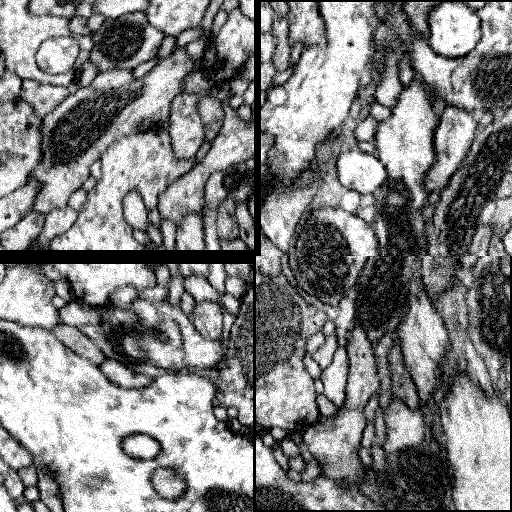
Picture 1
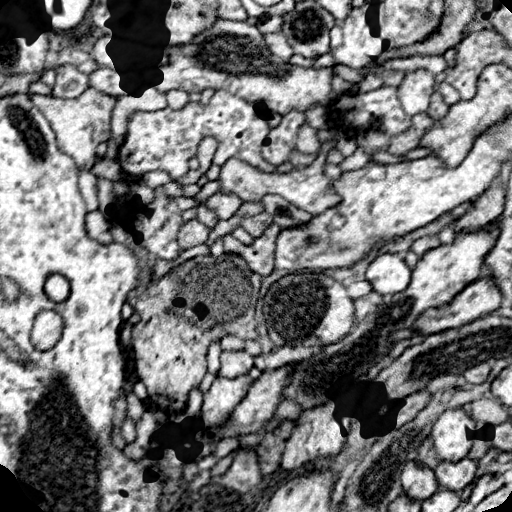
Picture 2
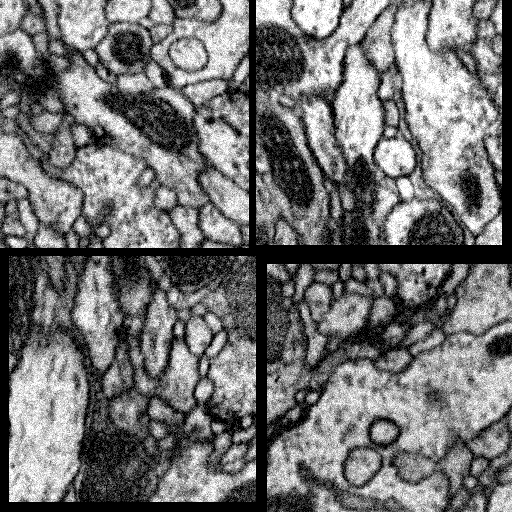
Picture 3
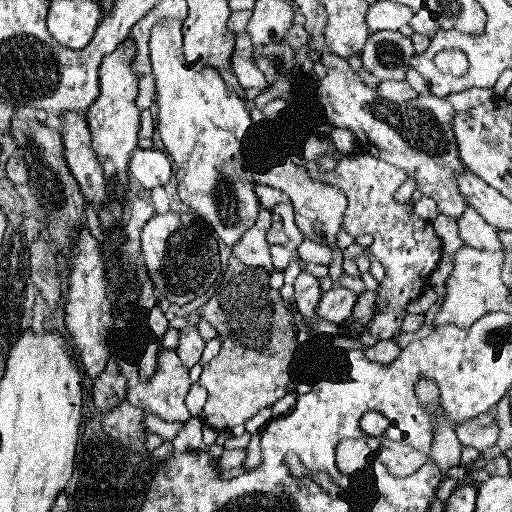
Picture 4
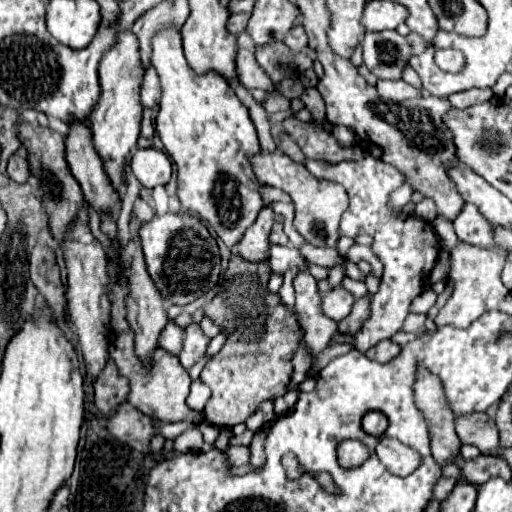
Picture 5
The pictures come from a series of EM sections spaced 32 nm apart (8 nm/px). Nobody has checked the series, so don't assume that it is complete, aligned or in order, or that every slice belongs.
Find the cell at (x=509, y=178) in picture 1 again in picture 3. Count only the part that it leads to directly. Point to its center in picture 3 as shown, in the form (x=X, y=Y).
(x=261, y=163)

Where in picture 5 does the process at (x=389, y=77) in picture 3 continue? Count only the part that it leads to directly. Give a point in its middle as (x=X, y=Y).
(x=151, y=89)

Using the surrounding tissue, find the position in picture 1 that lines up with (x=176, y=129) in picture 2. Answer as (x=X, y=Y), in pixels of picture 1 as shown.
(x=100, y=222)

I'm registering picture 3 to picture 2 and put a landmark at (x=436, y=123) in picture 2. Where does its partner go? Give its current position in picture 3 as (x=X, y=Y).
(x=472, y=21)

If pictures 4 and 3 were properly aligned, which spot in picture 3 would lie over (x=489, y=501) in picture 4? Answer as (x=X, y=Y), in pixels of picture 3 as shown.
(x=499, y=509)

